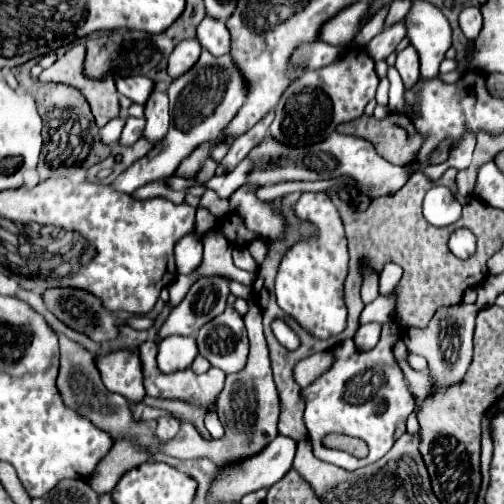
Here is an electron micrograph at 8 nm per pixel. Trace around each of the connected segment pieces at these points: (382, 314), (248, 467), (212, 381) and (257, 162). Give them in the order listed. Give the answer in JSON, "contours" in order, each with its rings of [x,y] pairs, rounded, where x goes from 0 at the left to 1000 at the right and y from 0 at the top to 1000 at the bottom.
{"contours":[[[[786,575],[766,587],[750,587],[738,603],[726,603],[714,643],[726,639],[778,639],[786,631]]],[[[548,865],[532,889],[524,889],[524,897],[476,917],[476,921],[464,921],[464,925],[452,925],[444,933],[433,937],[433,948],[421,964],[421,996],[452,996],[452,992],[468,992],[476,996],[476,988],[492,976],[504,976],[504,972],[516,972],[516,968],[536,968],[540,960],[548,960],[552,952],[563,948],[563,940],[579,929],[579,913],[583,913],[583,901],[587,901],[587,873],[571,869],[571,865]]],[[[282,679],[278,683],[278,714],[282,714],[282,734],[286,734],[286,770],[290,782],[298,786],[321,786],[321,790],[357,790],[357,794],[377,794],[385,802],[401,802],[413,813],[425,813],[429,802],[429,786],[444,766],[444,738],[437,738],[433,730],[417,730],[405,742],[385,742],[377,730],[369,730],[365,738],[341,738],[341,746],[325,746],[325,738],[317,738],[317,730],[310,730],[310,679]]],[[[659,262],[651,278],[623,286],[611,294],[571,294],[540,274],[528,274],[516,290],[508,290],[460,341],[448,341],[440,349],[425,349],[409,369],[421,373],[437,393],[452,393],[472,369],[480,365],[548,365],[560,357],[651,357],[667,349],[698,349],[710,357],[710,365],[726,377],[734,377],[742,389],[766,389],[790,381],[806,357],[843,333],[823,319],[813,327],[790,329],[766,321],[750,302],[742,302],[738,286],[722,274],[706,270],[683,270],[671,262]]]]}

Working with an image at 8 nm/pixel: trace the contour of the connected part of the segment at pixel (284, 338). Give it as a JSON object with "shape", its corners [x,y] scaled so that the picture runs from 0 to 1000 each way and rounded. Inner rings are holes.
{"shape":[[[548,635],[540,643],[540,655],[544,655],[544,667],[552,671],[552,679],[567,690],[567,694],[587,694],[591,690],[591,671],[587,663],[560,639],[560,635]]]}

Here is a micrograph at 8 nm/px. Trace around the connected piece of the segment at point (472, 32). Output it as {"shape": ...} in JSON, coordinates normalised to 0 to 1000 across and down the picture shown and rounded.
{"shape":[[[929,12],[913,28],[913,56],[929,79],[944,79],[956,60],[956,28],[948,12]]]}

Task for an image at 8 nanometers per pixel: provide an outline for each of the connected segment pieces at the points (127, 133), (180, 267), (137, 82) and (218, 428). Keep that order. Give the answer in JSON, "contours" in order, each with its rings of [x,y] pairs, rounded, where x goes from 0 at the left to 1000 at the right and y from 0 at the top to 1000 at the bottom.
{"contours":[[[[254,234],[250,238],[250,250],[242,258],[242,270],[234,278],[234,286],[242,290],[262,290],[278,270],[282,270],[282,258],[286,258],[286,234]]],[[[373,464],[349,484],[345,508],[353,544],[373,546],[387,538],[401,518],[403,484],[391,468]]],[[[254,151],[254,155],[238,155],[230,163],[230,175],[242,190],[254,190],[262,202],[290,206],[294,190],[306,179],[306,163],[290,151]]],[[[409,817],[405,841],[409,841],[409,849],[413,849],[413,857],[417,857],[421,869],[437,869],[440,865],[444,853],[440,853],[440,841],[437,841],[437,833],[433,833],[433,825],[425,817]]]]}

